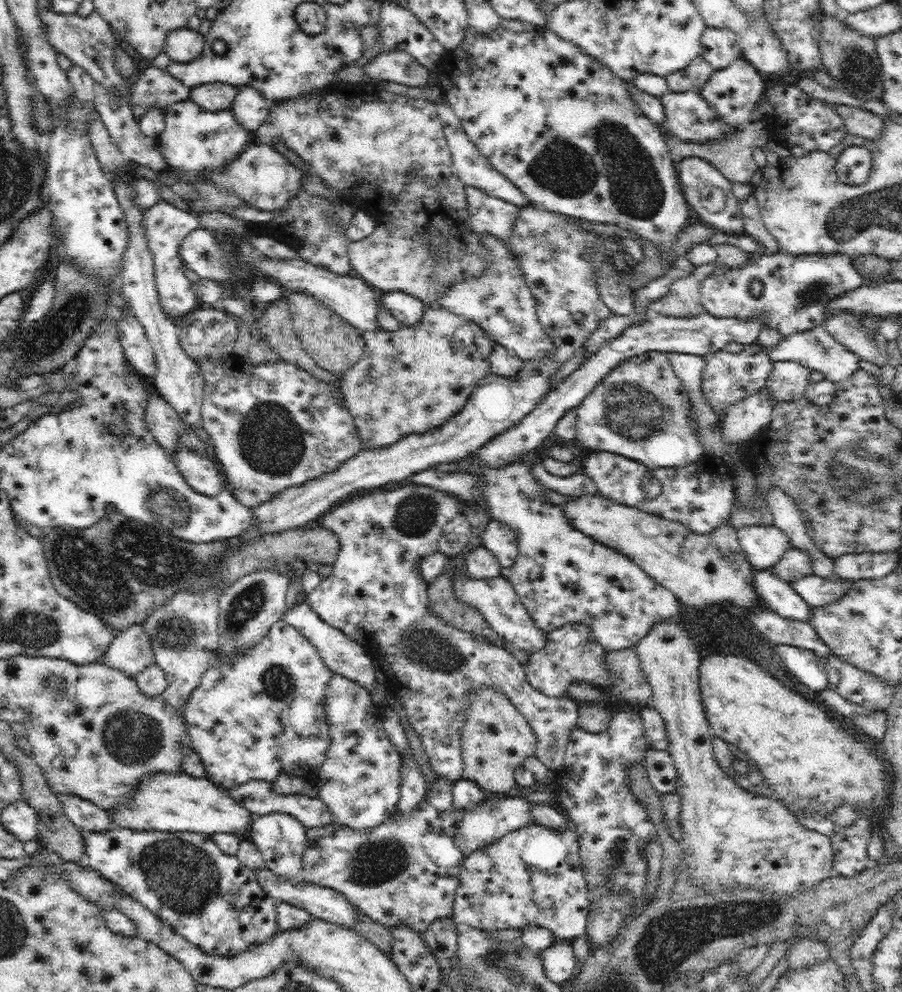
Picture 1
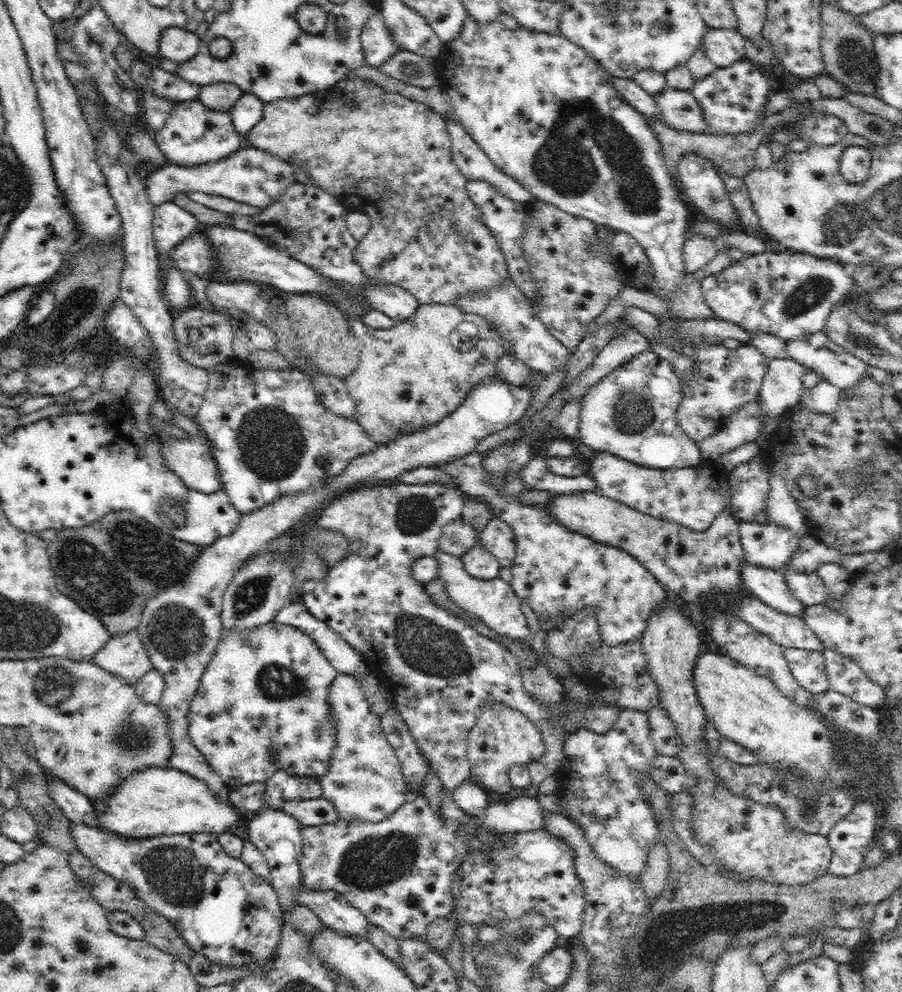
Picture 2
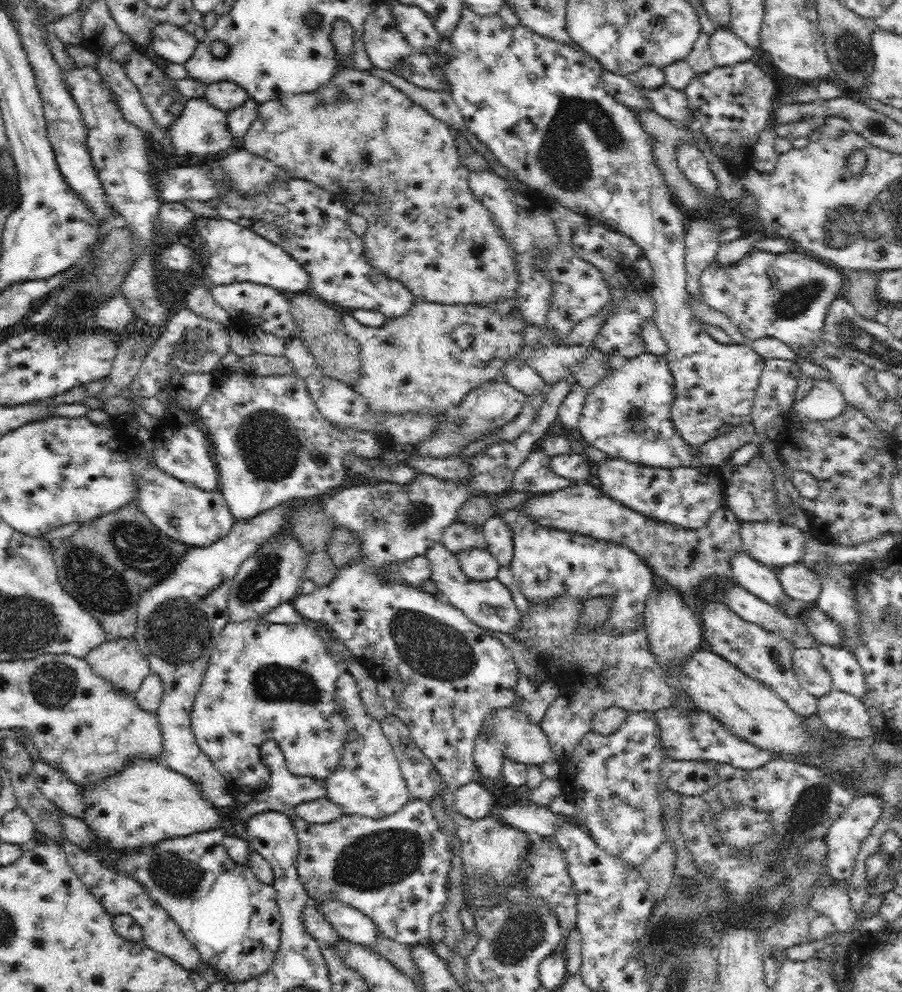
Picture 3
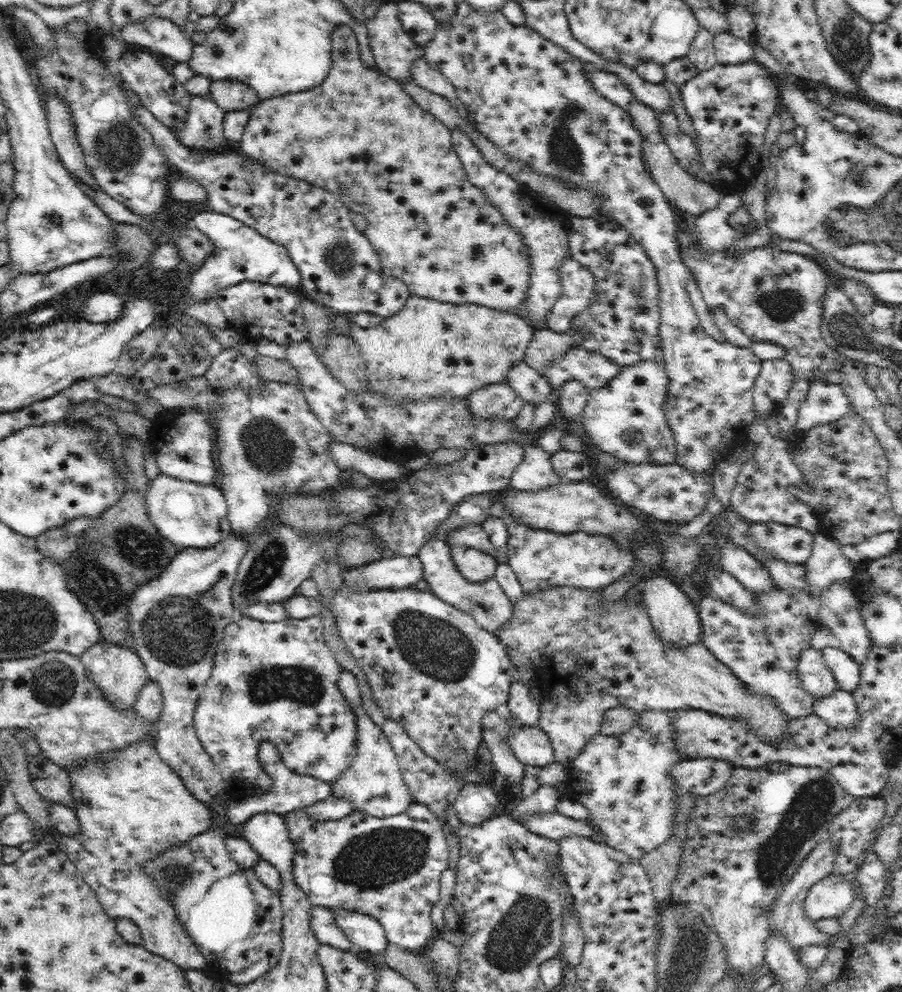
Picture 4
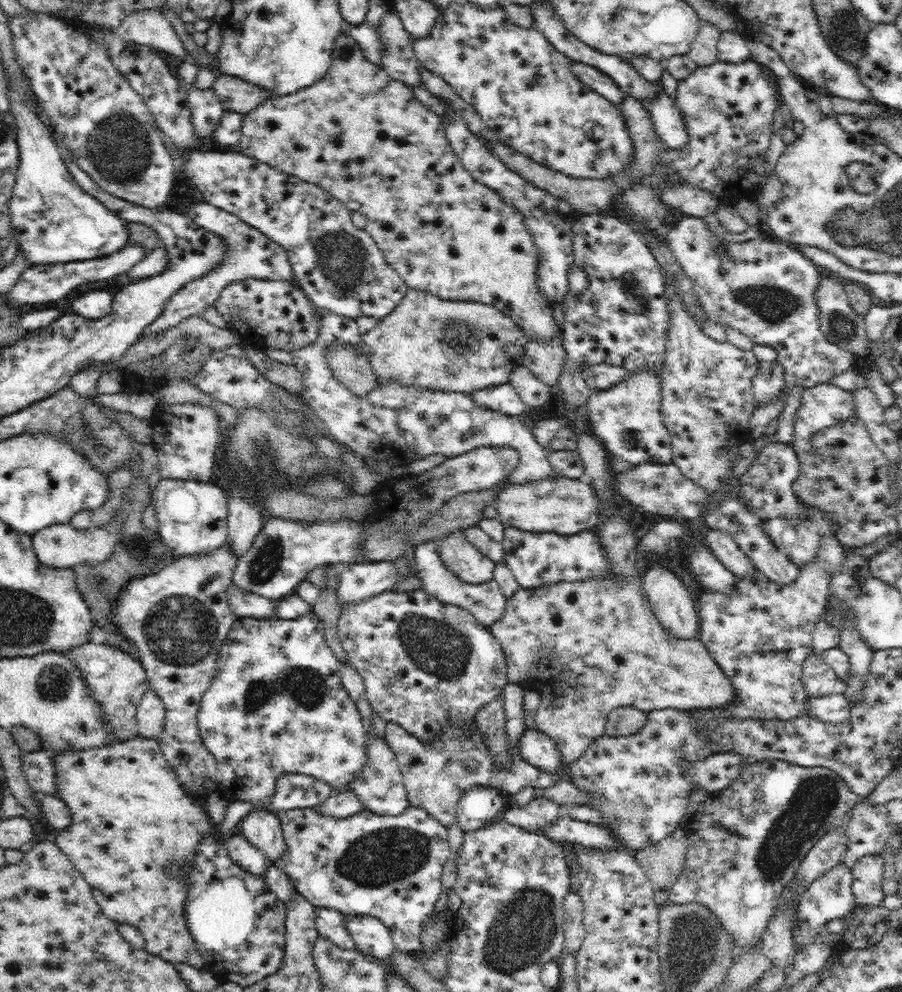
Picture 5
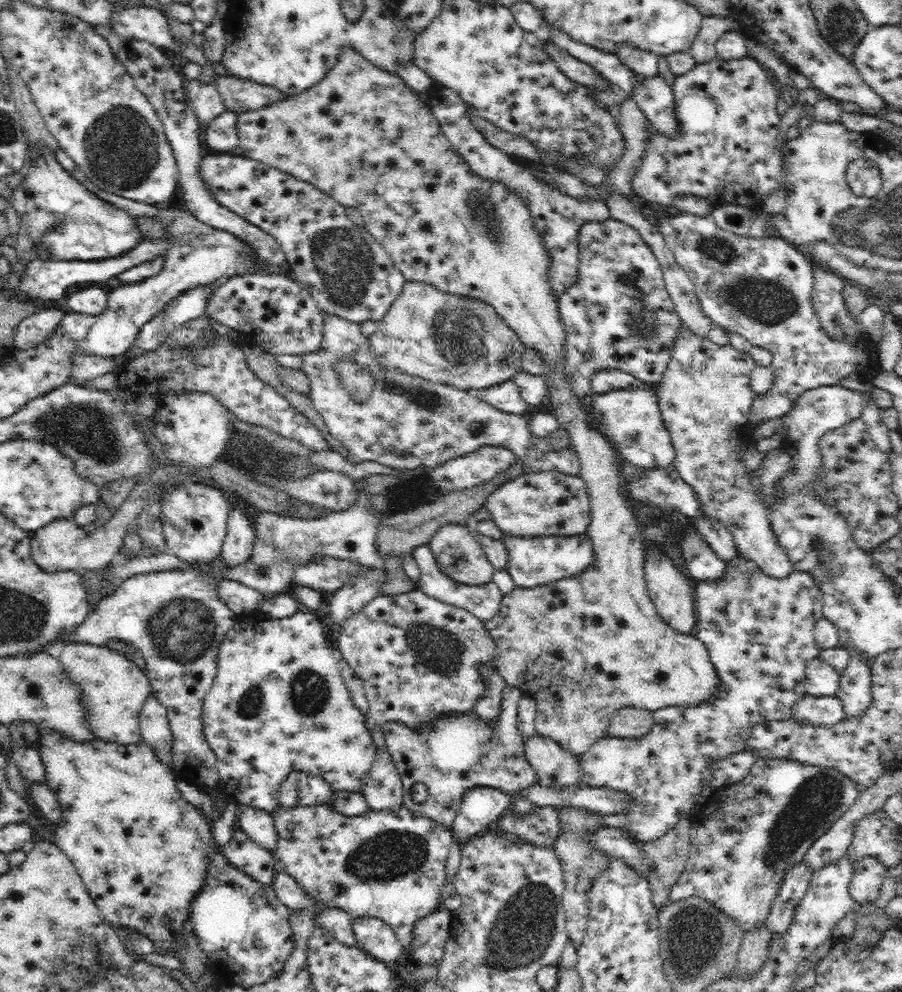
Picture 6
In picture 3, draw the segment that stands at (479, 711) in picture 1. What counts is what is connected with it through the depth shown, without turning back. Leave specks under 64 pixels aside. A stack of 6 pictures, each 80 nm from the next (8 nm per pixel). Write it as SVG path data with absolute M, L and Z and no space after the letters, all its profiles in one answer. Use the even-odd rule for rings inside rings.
M516 705L497 708L487 714L479 732L473 746L474 762L479 774L495 783L500 783L500 778L503 777L502 760L504 758L524 765L541 765L544 761L551 759L553 754L548 737L539 723L530 721Z

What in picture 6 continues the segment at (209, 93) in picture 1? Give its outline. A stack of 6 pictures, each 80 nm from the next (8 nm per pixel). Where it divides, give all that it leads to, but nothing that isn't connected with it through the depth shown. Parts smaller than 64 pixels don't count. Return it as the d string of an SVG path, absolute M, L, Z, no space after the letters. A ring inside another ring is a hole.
M230 74L218 76L215 85L224 100L227 111L235 111L237 114L243 111L259 110L274 102L280 102L286 97L283 92L273 86L241 79Z

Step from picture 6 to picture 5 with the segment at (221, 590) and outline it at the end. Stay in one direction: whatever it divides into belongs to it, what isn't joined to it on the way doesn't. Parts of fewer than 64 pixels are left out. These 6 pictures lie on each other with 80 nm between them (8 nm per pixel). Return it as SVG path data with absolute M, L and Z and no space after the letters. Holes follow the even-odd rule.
M232 584L226 592L228 604L238 617L266 618L272 619L277 615L276 602L264 596L243 592L241 588Z

